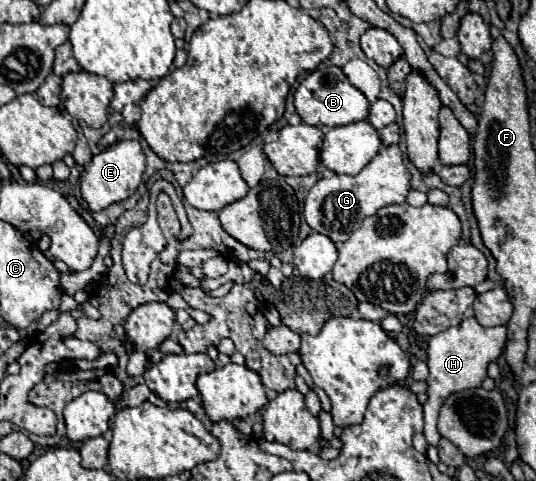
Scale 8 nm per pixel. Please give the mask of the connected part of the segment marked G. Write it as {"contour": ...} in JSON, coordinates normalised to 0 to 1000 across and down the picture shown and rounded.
{"contour":[[[743,304],[709,308],[694,337],[687,337],[664,366],[619,362],[597,370],[571,407],[567,453],[582,478],[612,491],[623,507],[638,507],[668,478],[679,453],[728,424],[754,424],[765,395],[765,362],[754,345],[754,328]]]}

